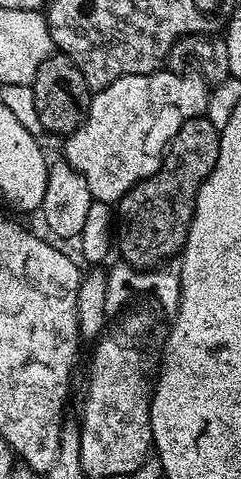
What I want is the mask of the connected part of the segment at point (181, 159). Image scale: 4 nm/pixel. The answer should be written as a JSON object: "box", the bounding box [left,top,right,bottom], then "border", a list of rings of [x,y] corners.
{"box":[117,117,220,269],"border":[[[200,117],[185,121],[171,139],[163,156],[163,163],[149,177],[145,177],[119,198],[117,204],[117,255],[124,263],[140,269],[155,269],[166,259],[182,252],[187,243],[191,218],[199,186],[215,167],[219,152],[220,128]]]}

